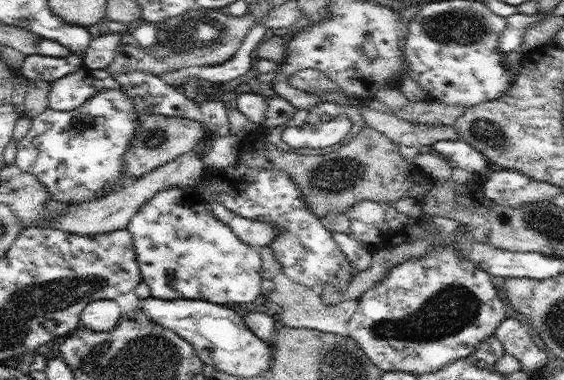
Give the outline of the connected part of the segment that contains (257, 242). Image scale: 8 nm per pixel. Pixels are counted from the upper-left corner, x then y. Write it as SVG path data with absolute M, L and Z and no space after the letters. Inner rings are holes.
M208 203L208 205L215 218L229 225L233 234L237 235L241 242L255 249L270 245L275 241L275 237L279 235L279 230L277 230L275 224L244 219L239 215L233 214L233 212L219 203Z

